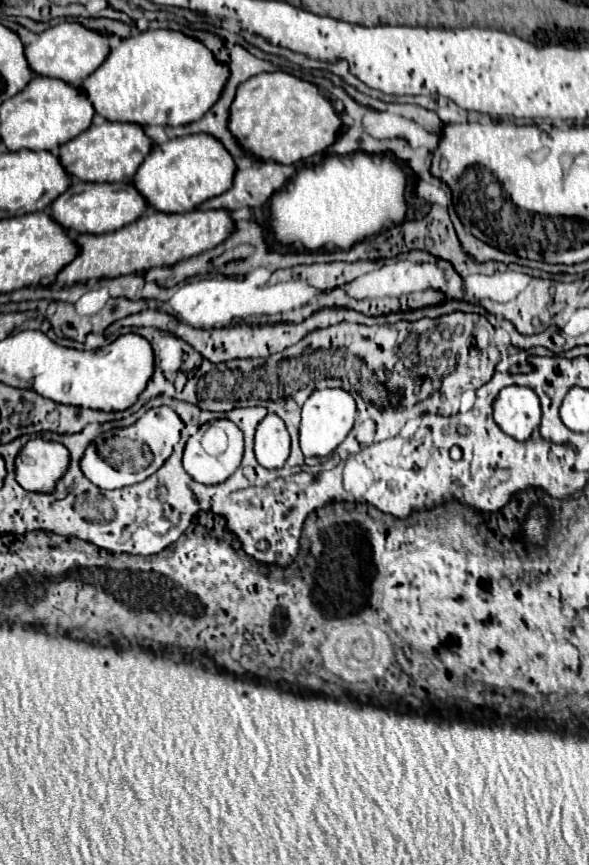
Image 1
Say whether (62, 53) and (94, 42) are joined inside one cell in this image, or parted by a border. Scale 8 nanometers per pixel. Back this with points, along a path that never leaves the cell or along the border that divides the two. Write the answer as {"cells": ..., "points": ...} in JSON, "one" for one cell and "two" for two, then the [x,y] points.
{"cells":"one","points":[[78,45]]}

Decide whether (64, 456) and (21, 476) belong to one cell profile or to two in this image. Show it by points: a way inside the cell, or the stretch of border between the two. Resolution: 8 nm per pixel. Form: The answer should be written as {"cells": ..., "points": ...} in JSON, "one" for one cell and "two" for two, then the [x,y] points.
{"cells":"one","points":[[44,476]]}

